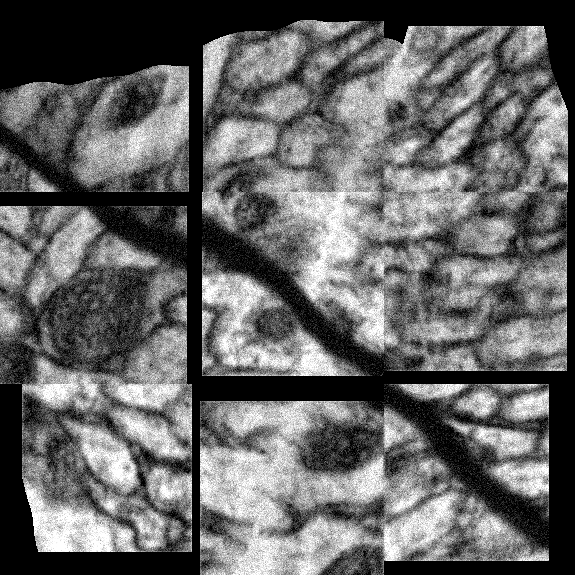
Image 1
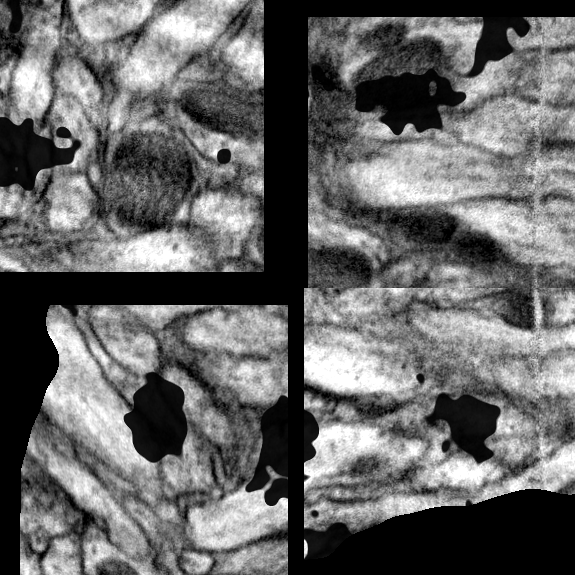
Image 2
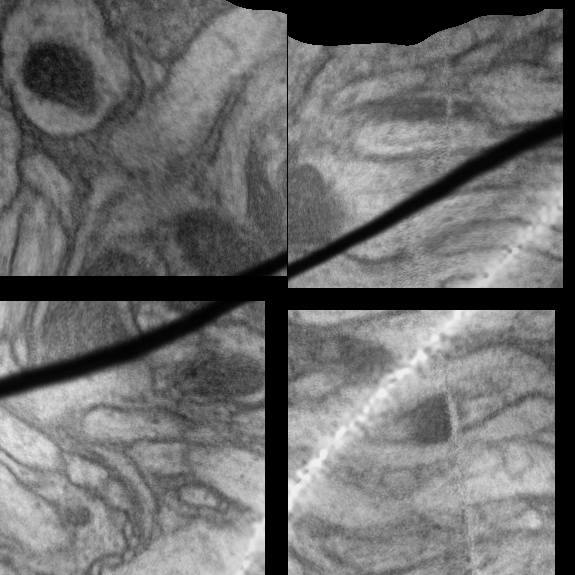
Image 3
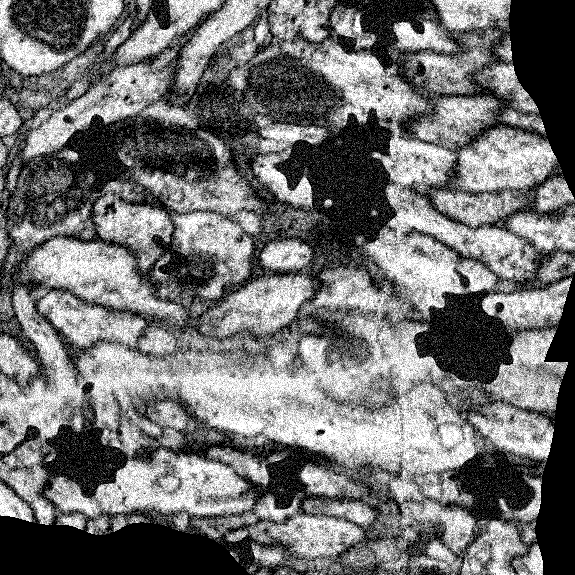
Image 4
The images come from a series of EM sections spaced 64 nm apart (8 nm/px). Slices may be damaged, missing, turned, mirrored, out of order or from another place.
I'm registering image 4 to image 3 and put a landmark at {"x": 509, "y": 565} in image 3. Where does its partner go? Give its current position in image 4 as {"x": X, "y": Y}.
{"x": 429, "y": 531}

